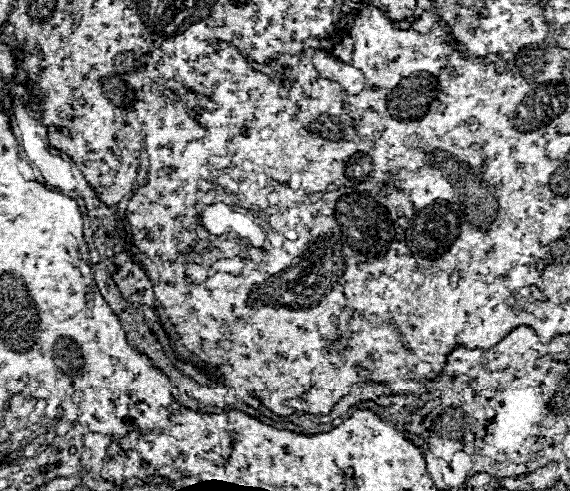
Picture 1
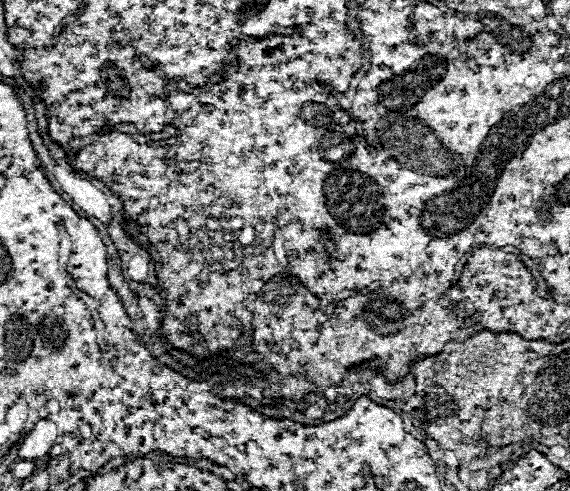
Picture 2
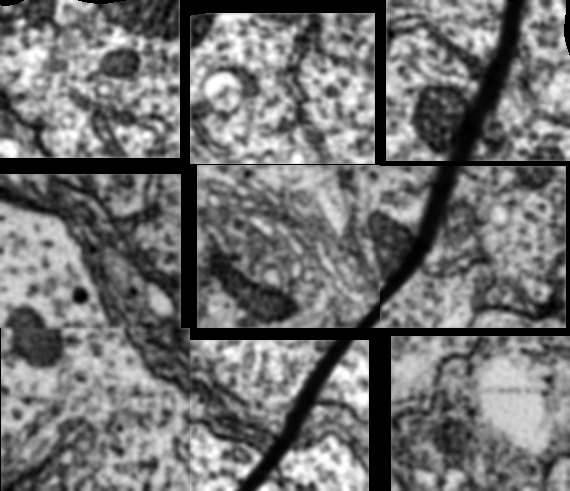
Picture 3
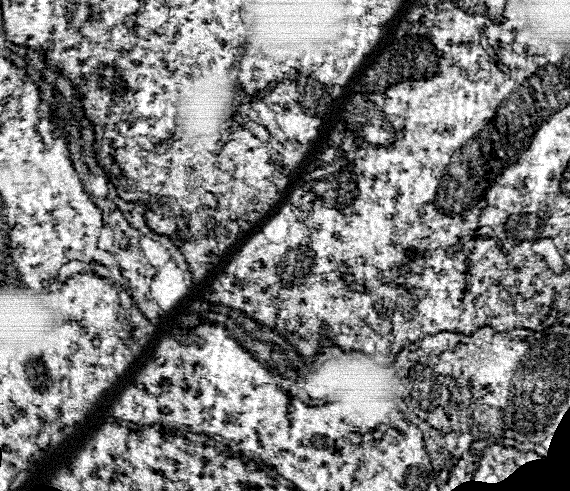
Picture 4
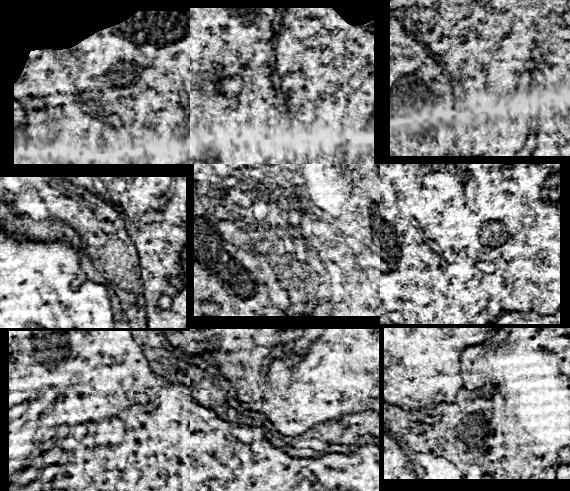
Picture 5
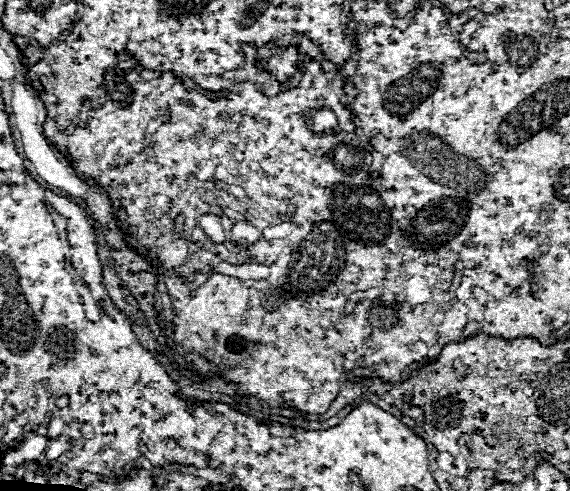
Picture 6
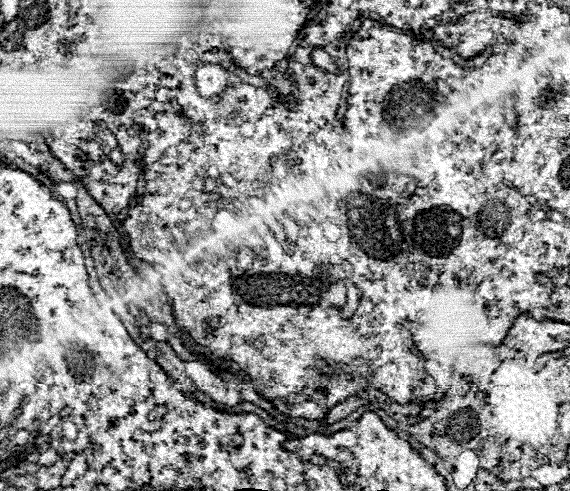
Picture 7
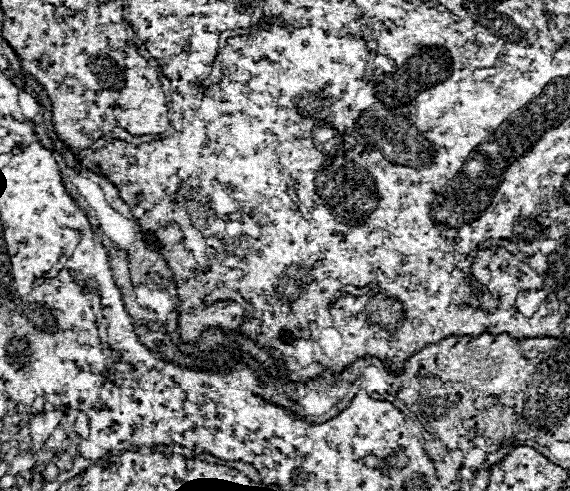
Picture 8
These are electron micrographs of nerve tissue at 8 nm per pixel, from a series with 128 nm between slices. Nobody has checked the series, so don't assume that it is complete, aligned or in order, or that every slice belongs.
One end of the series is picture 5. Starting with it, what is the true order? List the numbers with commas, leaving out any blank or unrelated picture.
5, 3, 7, 1, 6, 2, 8, 4

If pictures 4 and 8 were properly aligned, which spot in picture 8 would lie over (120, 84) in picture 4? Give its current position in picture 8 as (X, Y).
(110, 77)

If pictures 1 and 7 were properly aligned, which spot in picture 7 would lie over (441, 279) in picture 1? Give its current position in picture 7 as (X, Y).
(447, 275)

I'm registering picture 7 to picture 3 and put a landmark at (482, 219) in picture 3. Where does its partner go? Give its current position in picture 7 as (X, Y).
(517, 225)

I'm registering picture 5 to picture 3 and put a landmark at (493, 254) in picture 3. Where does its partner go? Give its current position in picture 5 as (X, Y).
(517, 258)

